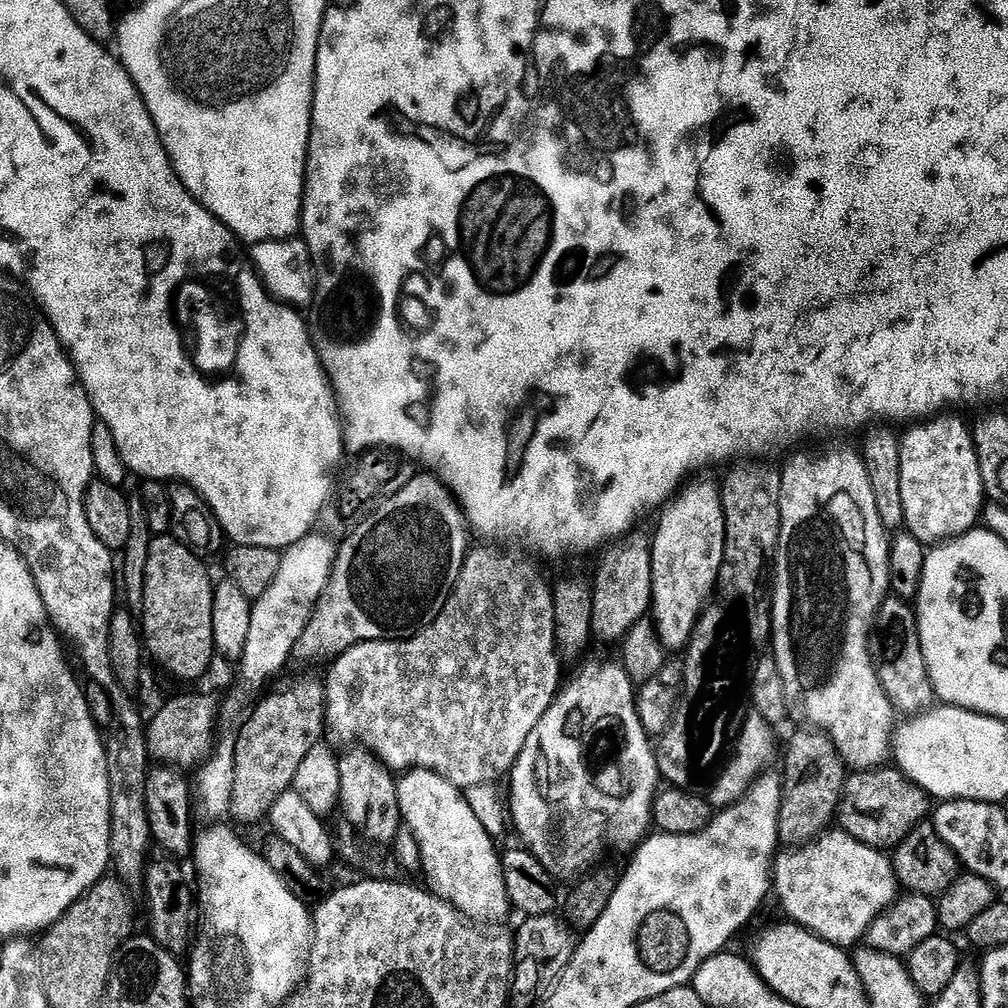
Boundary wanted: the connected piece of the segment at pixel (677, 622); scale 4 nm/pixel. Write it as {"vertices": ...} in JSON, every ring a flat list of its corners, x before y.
{"vertices":[[698,480,687,483,677,496,666,504,659,513,660,525,656,528,656,537,651,537,652,562,652,603,650,620,655,627,660,643,665,649,684,650,699,621,701,612,709,603,712,588,717,587,720,571,724,565,724,547,726,546,726,518,723,514,721,487,710,480]]}

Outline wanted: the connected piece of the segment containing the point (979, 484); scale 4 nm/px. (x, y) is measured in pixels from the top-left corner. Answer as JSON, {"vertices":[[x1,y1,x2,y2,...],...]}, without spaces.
{"vertices":[[938,414,925,422,915,423,900,436,903,525,923,546,955,539,972,531,981,523,986,504,984,479,969,425,948,415,952,414]]}

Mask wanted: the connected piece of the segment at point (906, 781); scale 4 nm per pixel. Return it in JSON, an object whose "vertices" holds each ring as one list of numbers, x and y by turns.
{"vertices":[[895,766,856,770,847,777,838,811,838,824,858,842,881,850,895,849,930,816,930,797]]}

